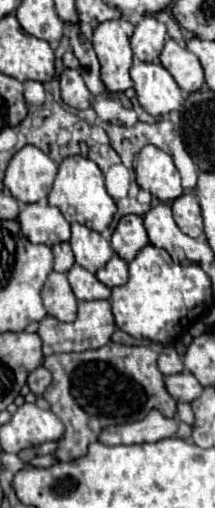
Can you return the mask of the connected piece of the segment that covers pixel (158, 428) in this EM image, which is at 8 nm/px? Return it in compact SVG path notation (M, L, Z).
M152 410L144 420L130 424L108 426L98 434L98 442L102 444L142 444L142 442L158 442L158 438L174 436L178 428L176 418L168 420L158 410Z

